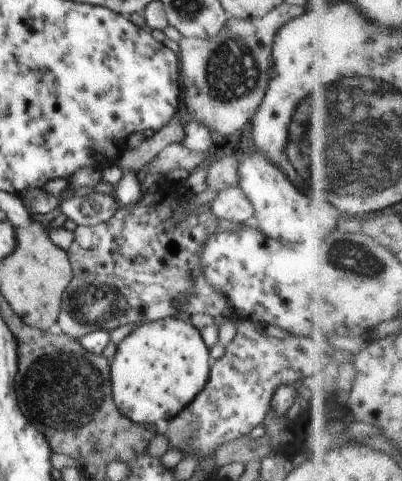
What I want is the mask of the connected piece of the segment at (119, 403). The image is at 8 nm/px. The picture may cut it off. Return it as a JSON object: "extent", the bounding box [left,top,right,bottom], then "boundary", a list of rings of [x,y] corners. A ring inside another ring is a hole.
{"extent":[109,316,211,426],"boundary":[[[168,316],[165,320],[161,319],[158,321],[146,322],[132,328],[128,336],[117,345],[116,356],[114,356],[114,360],[112,360],[112,363],[109,365],[112,398],[120,414],[136,424],[161,426],[163,423],[172,420],[176,414],[180,414],[180,412],[200,394],[201,389],[206,386],[211,370],[211,359],[209,349],[201,338],[201,333],[196,328],[192,326],[190,322],[184,322],[184,320],[180,320],[180,318]]]}

